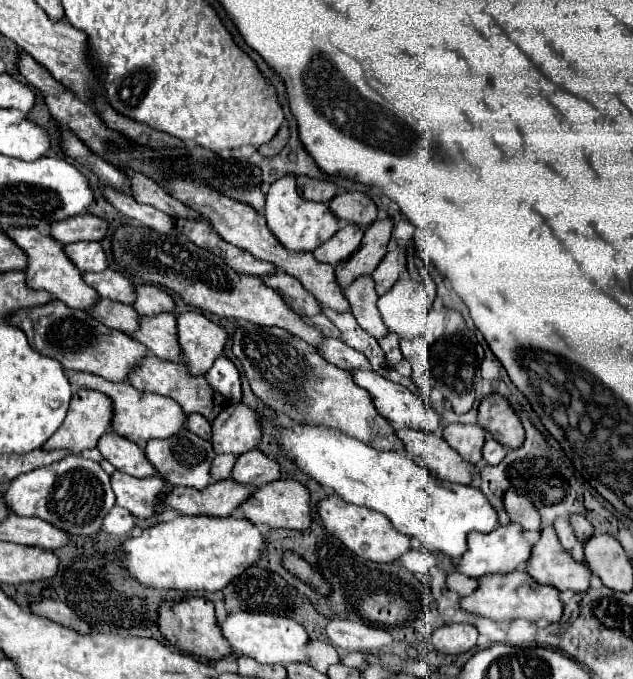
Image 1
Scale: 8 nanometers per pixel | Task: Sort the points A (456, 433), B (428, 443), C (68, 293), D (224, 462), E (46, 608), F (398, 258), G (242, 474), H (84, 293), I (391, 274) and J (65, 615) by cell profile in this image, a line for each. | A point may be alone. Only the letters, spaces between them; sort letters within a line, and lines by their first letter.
A
B
C H
D
E J
F I
G

